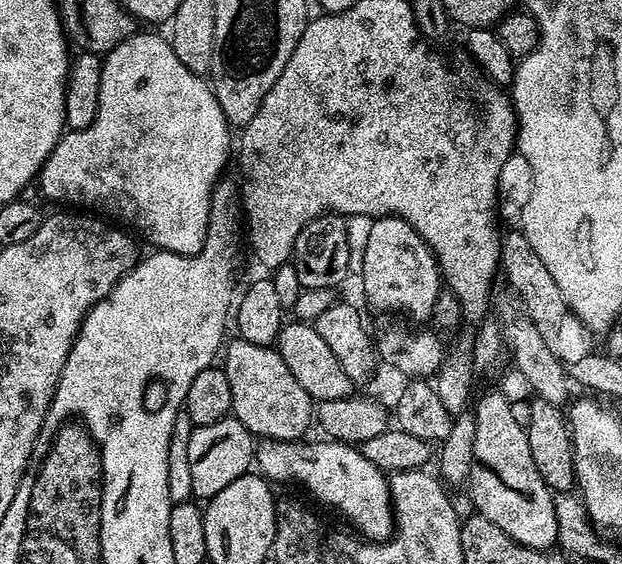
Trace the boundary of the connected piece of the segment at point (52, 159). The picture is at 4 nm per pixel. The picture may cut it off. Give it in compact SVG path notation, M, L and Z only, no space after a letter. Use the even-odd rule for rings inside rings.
M135 31L120 46L116 46L111 52L105 53L102 61L102 77L100 78L100 102L96 110L96 118L92 126L88 126L79 132L67 131L62 139L55 143L52 154L44 162L40 173L42 180L42 192L50 200L71 200L71 205L87 204L87 209L103 208L114 216L123 220L123 225L129 226L135 233L143 232L154 243L155 249L163 252L175 252L177 256L196 256L202 250L206 242L206 230L210 227L210 193L214 185L223 175L222 167L226 164L226 151L230 148L230 136L224 114L220 110L220 102L214 97L214 89L199 73L188 70L180 58L176 58L176 50L172 50L169 39L165 35L157 36L157 31Z

